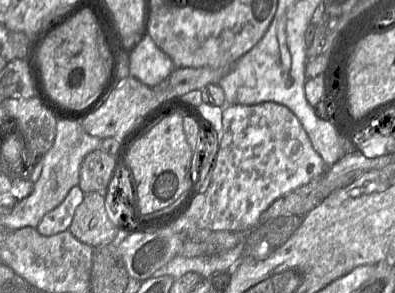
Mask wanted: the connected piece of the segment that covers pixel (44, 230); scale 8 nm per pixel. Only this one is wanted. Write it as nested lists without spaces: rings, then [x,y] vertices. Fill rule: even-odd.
[[[79,186],[73,187],[64,201],[42,218],[37,231],[44,236],[52,236],[69,230],[75,211],[84,197],[85,193]]]

